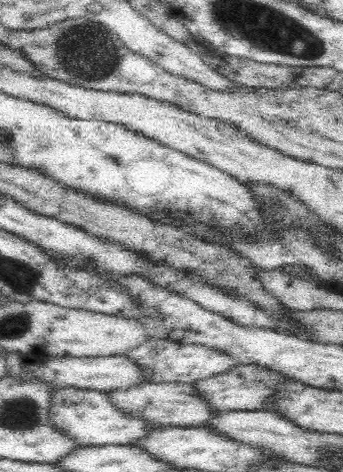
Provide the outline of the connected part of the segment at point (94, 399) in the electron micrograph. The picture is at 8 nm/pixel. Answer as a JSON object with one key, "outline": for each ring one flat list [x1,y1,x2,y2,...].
{"outline":[[66,386,59,388,55,392,55,395,51,397,51,402,51,423,54,424,56,428,60,428,60,430,68,436,71,436,80,446,132,445,154,431,161,431,164,427,170,427,144,420,141,417,130,417,128,413,122,413,118,407,112,405,112,401,109,399,109,393,104,391,82,390,80,388,74,388,73,386]]}

